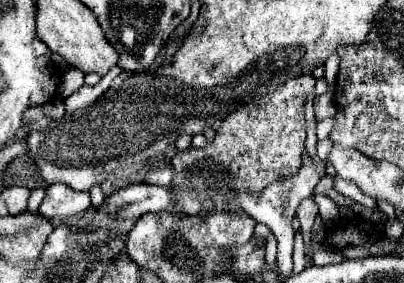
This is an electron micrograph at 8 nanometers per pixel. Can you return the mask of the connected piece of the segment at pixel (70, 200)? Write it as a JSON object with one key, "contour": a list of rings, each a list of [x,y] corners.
{"contour":[[[54,183],[46,189],[46,197],[40,205],[40,213],[44,217],[74,217],[84,213],[90,207],[90,193],[74,191],[64,183]]]}

